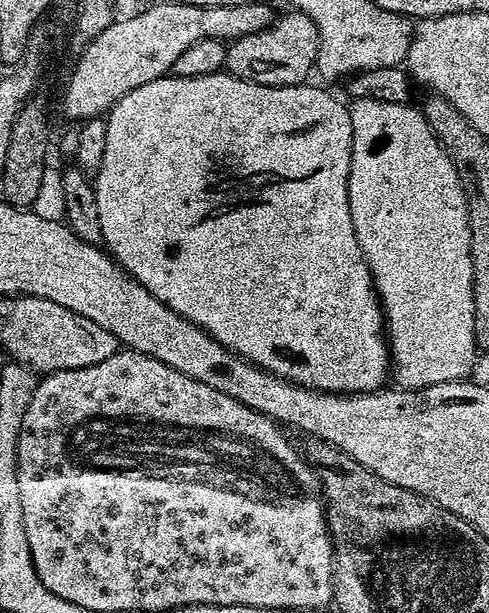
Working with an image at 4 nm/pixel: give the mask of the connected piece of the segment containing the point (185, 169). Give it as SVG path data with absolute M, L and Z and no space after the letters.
M218 72L207 76L187 76L175 78L166 76L159 80L151 80L151 84L143 84L143 88L135 88L135 92L127 92L113 105L105 118L107 124L107 148L103 148L103 160L101 166L95 172L95 187L99 208L99 224L102 225L102 236L108 253L122 266L128 274L132 274L135 281L143 284L151 296L155 296L167 308L171 308L179 316L191 320L199 328L203 328L219 344L223 344L228 350L234 350L241 358L254 362L256 366L262 366L267 372L271 372L280 378L286 378L297 386L306 386L308 390L320 390L323 394L369 394L373 390L382 389L386 385L385 377L391 374L391 359L389 357L389 344L387 331L383 325L383 311L381 299L377 297L377 290L373 286L373 273L365 263L361 255L359 244L355 240L355 232L351 224L351 212L349 211L349 173L351 172L351 116L349 106L341 103L333 94L320 90L314 84L302 84L299 86L264 86L263 84L251 84L242 78L236 78L228 72Z

